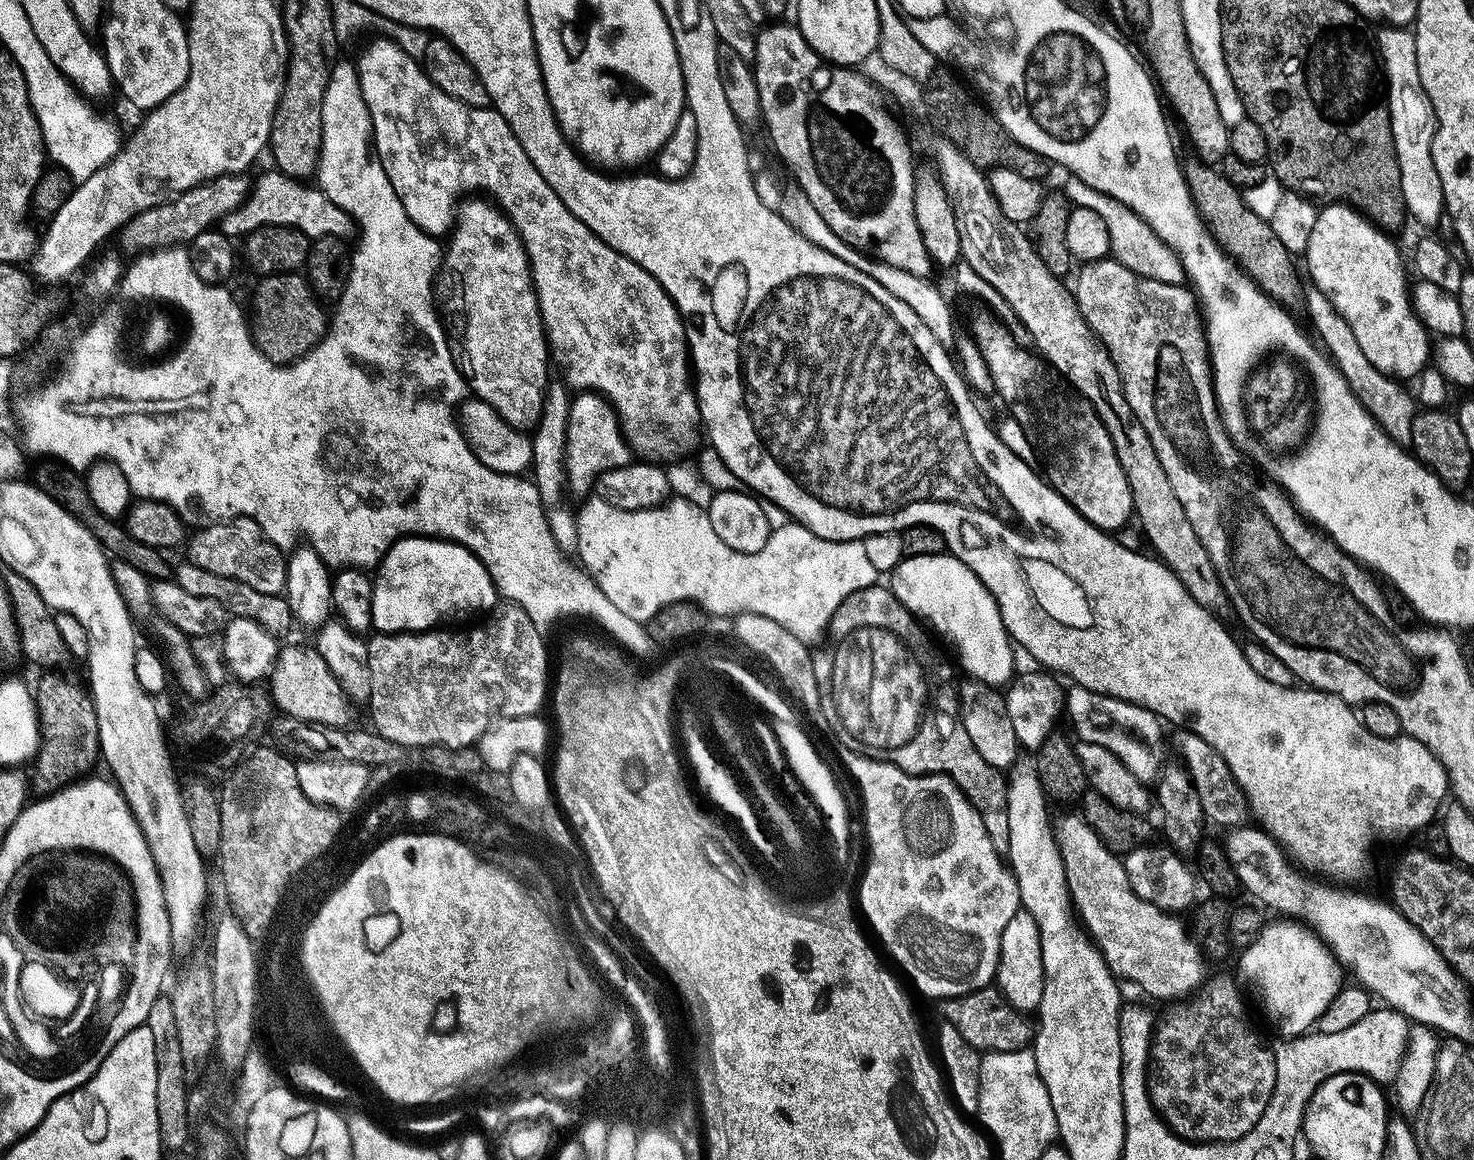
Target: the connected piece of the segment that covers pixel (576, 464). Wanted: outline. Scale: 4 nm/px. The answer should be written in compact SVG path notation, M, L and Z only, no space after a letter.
M582 392L572 400L569 428L566 430L565 470L571 491L588 498L604 472L625 468L634 463L632 445L624 435L624 426L616 409L599 392Z

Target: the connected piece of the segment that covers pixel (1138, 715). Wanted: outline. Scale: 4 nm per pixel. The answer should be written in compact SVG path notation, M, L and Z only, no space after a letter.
M1073 687L1066 696L1066 712L1072 715L1072 724L1083 743L1106 746L1110 754L1122 758L1126 770L1138 778L1138 782L1155 785L1166 767L1164 760L1164 732L1162 721L1150 710L1137 704L1122 702L1102 694L1094 694L1085 688Z

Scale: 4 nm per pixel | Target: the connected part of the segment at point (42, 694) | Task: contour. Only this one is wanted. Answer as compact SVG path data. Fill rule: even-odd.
M60 672L43 673L34 694L40 712L41 747L32 768L32 790L40 798L61 792L91 775L102 756L97 708L91 693L62 675Z

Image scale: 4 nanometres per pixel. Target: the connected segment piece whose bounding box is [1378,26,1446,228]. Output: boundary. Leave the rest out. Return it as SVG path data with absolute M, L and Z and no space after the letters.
M1395 26L1381 29L1378 32L1378 47L1380 61L1384 64L1384 79L1388 85L1394 146L1398 150L1398 166L1402 170L1402 194L1406 198L1409 217L1432 228L1446 216L1442 178L1438 178L1438 166L1434 166L1432 149L1436 133L1434 102L1430 102L1430 94L1426 94L1426 86L1422 86L1422 74L1418 74L1415 31Z

